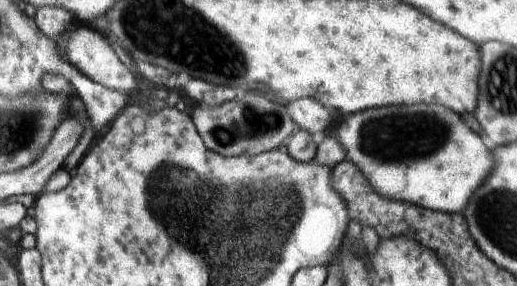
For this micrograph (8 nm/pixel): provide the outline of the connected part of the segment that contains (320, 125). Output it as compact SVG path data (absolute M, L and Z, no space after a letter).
M300 98L286 105L286 112L292 118L296 128L305 130L313 135L317 144L326 136L326 128L330 124L330 114L326 108L314 98Z

